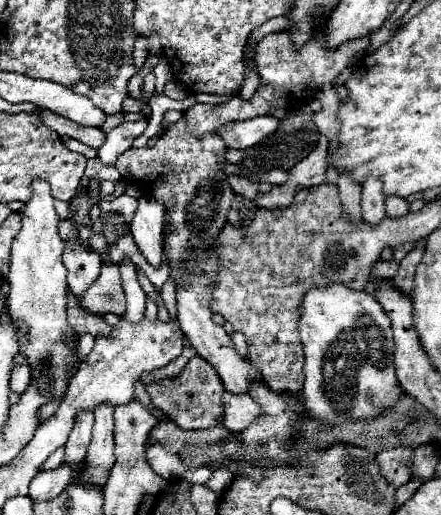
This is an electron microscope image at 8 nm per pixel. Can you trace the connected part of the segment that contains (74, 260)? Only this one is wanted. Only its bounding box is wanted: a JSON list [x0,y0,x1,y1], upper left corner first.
[63,240,101,296]

